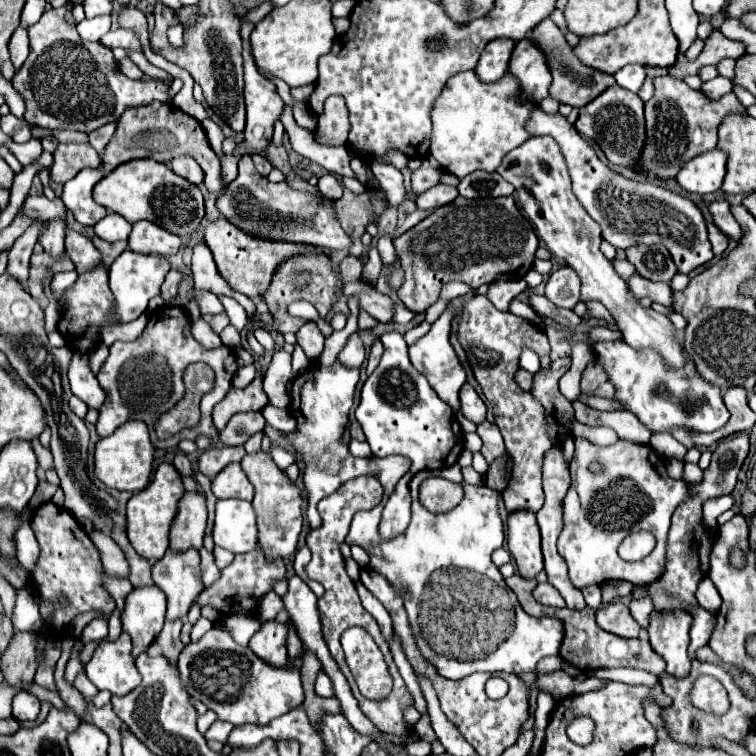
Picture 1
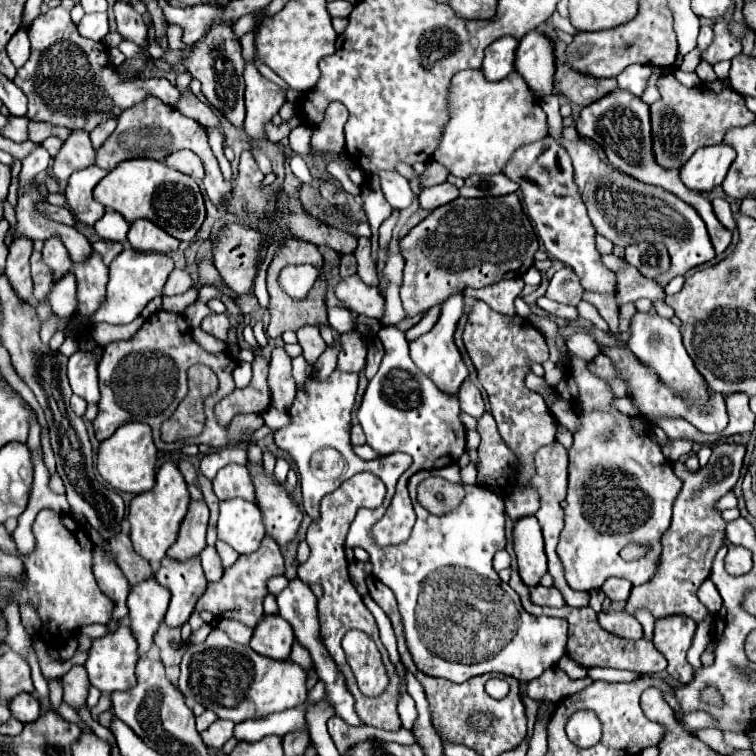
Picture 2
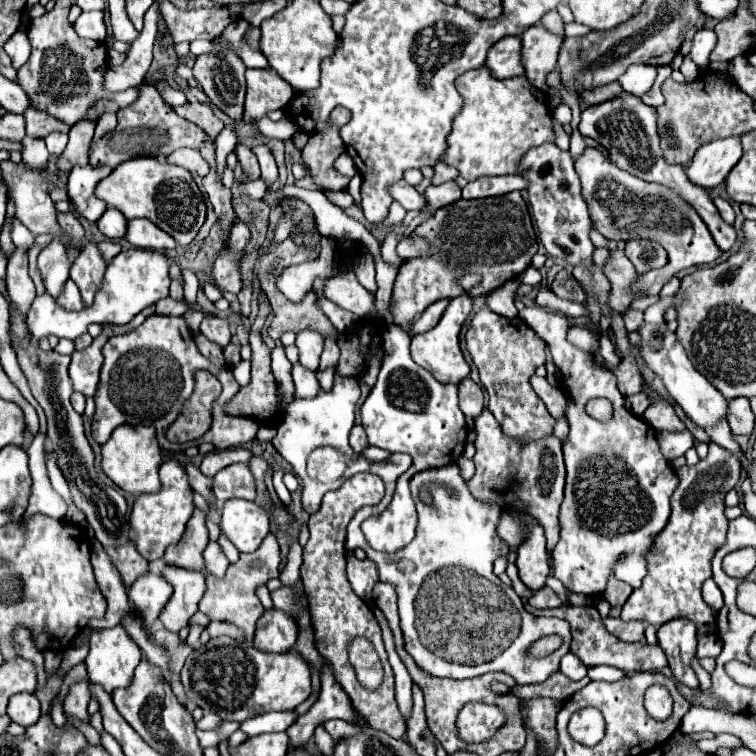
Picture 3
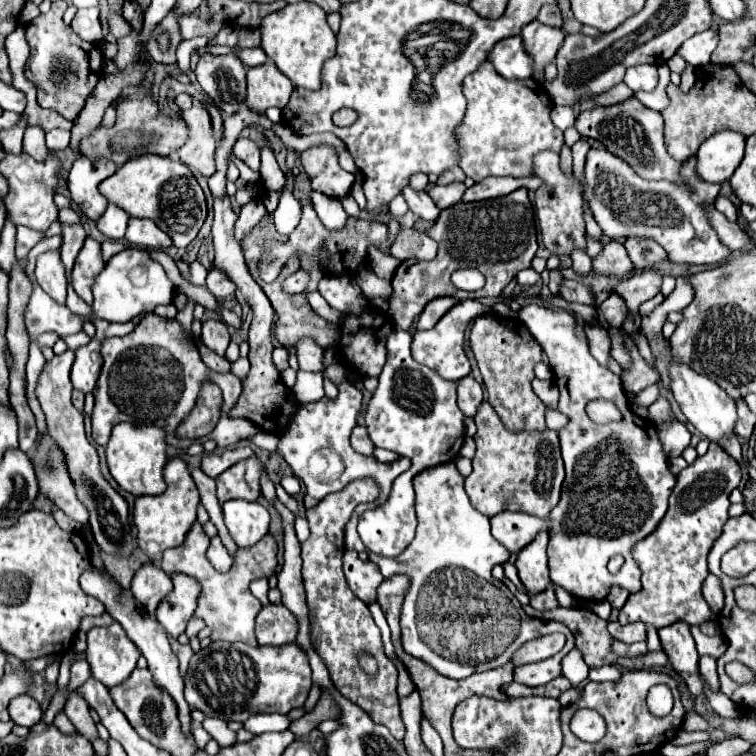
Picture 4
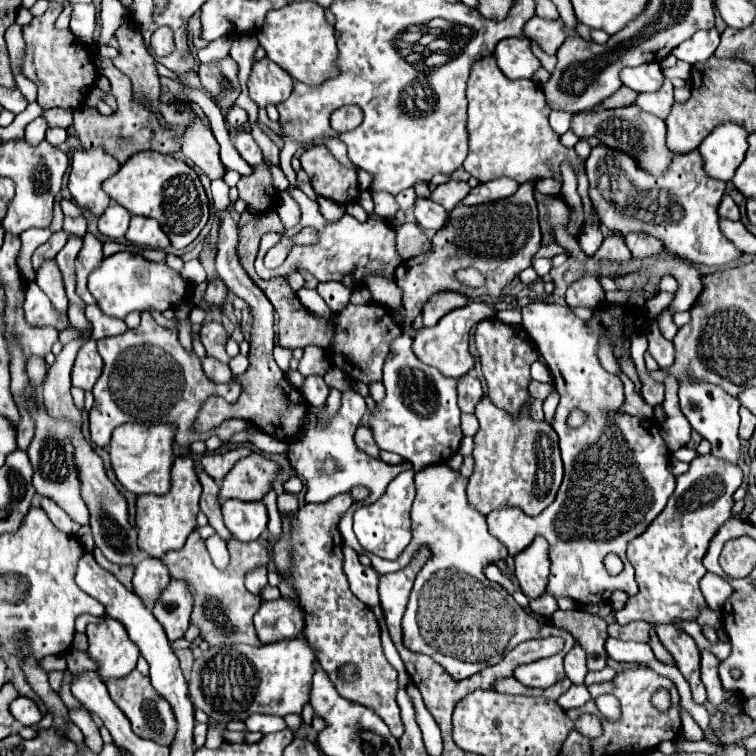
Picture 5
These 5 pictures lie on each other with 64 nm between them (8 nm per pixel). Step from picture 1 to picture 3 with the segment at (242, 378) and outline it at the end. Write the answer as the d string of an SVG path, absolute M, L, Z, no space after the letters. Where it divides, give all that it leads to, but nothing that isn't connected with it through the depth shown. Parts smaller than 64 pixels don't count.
M240 360L236 366L232 366L232 372L234 372L234 378L240 386L246 386L250 382L250 362Z

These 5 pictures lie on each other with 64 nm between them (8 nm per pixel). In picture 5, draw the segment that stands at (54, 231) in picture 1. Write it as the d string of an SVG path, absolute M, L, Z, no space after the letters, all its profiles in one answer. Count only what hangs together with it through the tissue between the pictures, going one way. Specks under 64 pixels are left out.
M46 260L44 266L36 272L36 284L50 298L52 306L64 316L66 308L68 308L68 298L64 294L62 274L60 274L60 270L58 270L58 266L56 266L54 260Z

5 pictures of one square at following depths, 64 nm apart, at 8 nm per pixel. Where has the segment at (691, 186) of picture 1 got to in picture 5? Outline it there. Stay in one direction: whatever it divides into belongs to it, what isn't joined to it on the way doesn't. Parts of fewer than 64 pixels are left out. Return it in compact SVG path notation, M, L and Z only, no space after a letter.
M736 122L720 124L698 146L704 158L704 170L718 180L732 180L736 168L742 164L748 150L748 132Z

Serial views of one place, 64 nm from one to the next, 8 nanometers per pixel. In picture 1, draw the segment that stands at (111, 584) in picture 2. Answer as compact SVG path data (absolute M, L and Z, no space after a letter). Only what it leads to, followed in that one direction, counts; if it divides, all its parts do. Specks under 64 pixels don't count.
M102 572L102 584L108 590L108 594L114 598L116 608L124 610L124 600L132 592L130 580L128 578L120 578L120 576L112 576L108 572Z

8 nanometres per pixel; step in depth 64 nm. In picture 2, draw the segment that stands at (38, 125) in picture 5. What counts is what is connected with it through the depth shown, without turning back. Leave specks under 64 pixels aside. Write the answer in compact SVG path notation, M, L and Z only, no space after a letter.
M44 146L34 148L24 160L22 160L22 170L20 170L20 186L24 188L28 184L28 180L32 180L36 174L44 172L48 168L50 162L50 154Z

